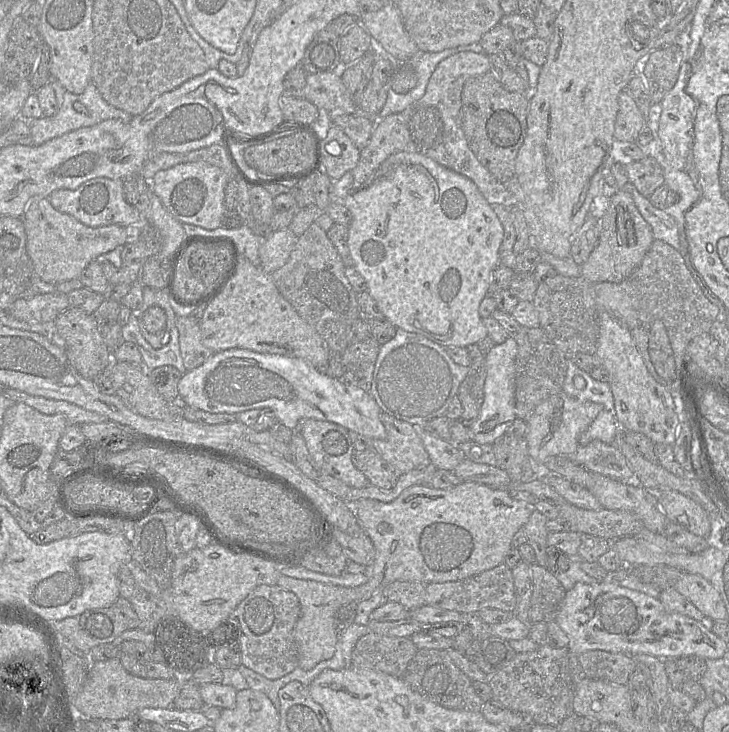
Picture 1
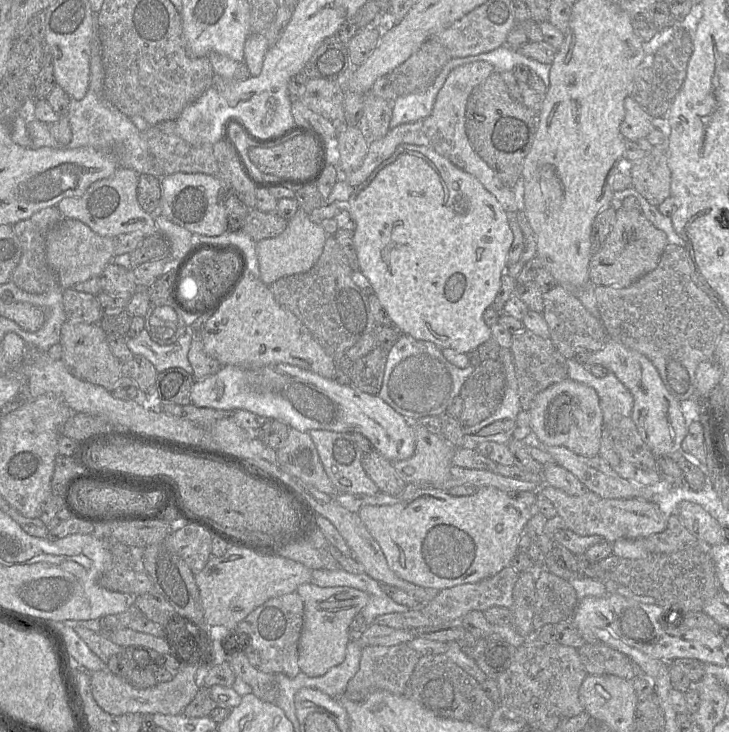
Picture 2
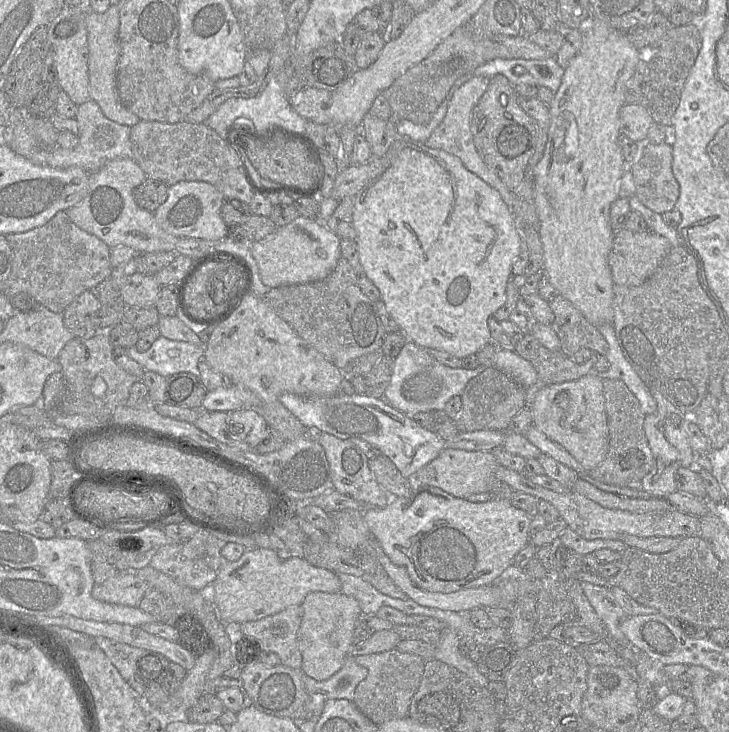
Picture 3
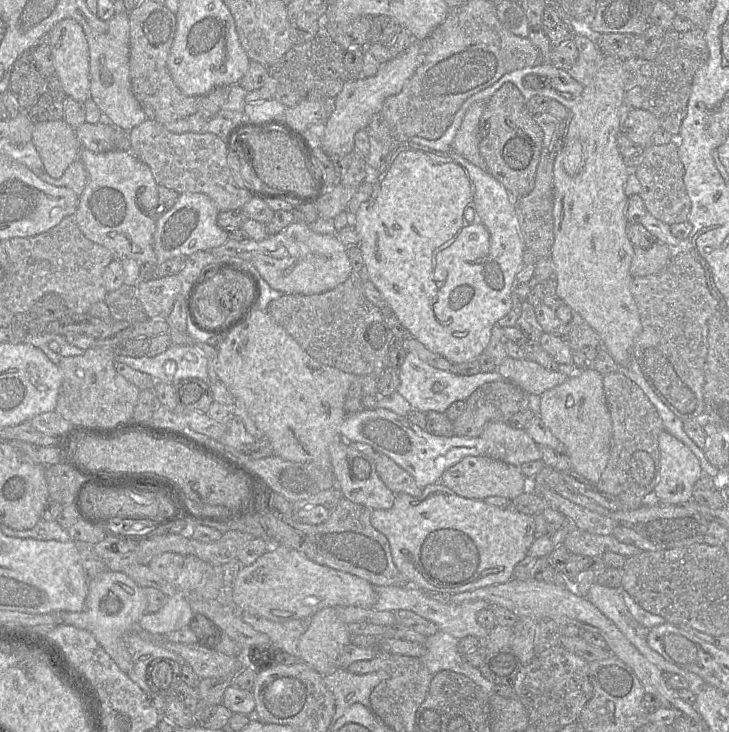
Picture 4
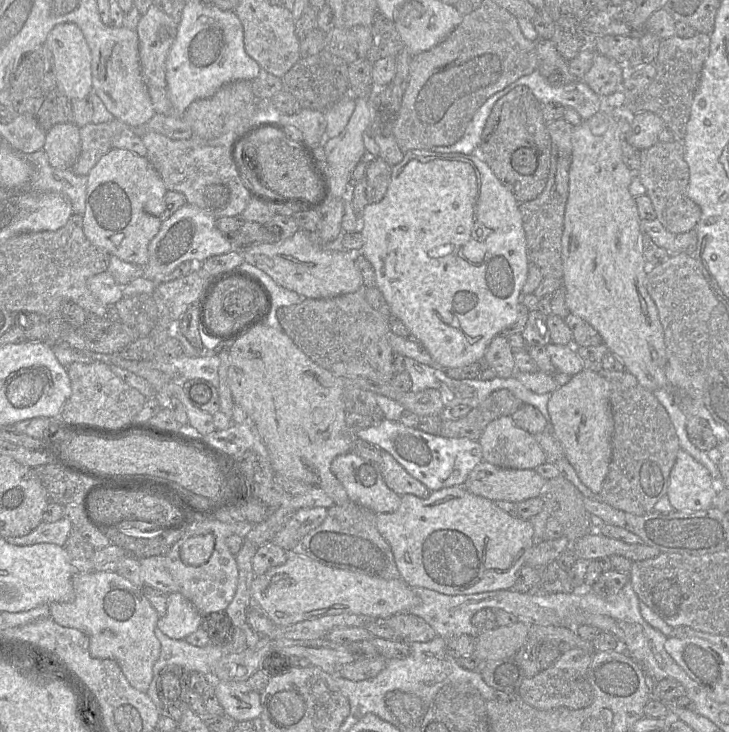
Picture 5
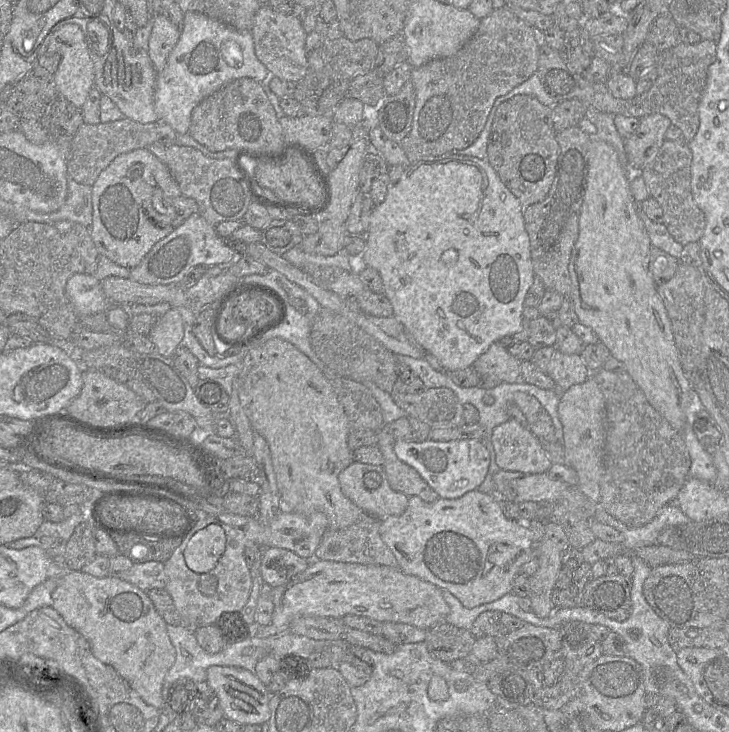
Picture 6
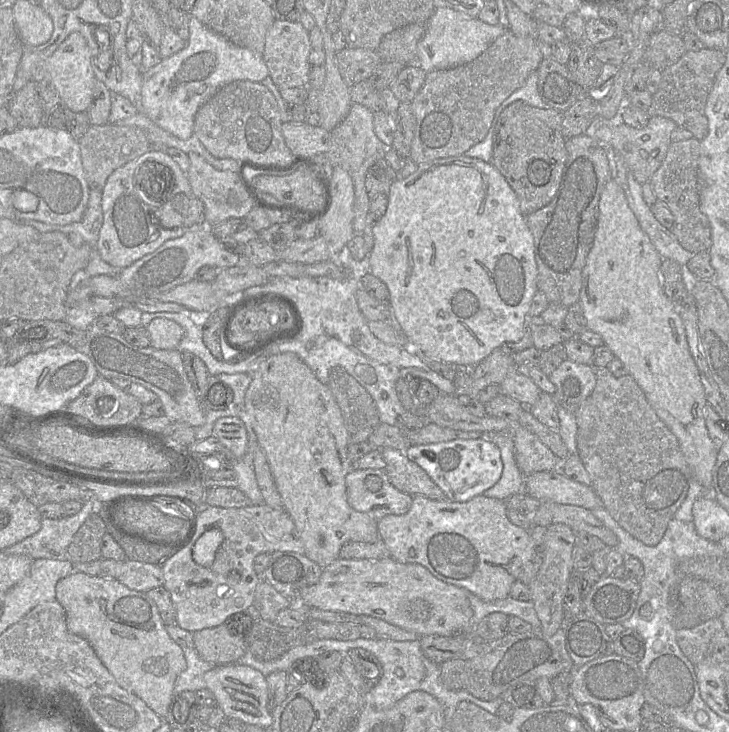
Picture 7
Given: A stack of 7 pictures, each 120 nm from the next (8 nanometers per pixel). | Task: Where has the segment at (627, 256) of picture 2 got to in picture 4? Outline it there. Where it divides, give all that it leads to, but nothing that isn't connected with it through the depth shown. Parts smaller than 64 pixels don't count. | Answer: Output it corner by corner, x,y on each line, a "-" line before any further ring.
656,241
648,249
635,248
630,266
632,277
645,277
661,272
672,257
672,248

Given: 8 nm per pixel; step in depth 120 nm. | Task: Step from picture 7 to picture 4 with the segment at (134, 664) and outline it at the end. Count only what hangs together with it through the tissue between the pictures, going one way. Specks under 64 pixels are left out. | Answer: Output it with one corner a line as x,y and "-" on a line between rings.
106,570
88,580
88,592
84,608
80,612
51,612
58,613
61,623
87,630
93,634
98,644
112,658
121,671
128,673
132,669
131,655
127,650
125,636
138,630
138,622
143,614
147,612
147,598
143,589
130,579
124,572
113,572

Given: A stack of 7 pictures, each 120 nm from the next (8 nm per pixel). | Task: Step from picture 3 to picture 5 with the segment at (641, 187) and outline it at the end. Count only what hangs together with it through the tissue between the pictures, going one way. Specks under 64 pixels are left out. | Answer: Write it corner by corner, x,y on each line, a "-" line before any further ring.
682,141
658,142
641,152
641,164
636,175
651,199
656,219
675,235
694,230
699,222
701,209
688,196
689,166
684,159

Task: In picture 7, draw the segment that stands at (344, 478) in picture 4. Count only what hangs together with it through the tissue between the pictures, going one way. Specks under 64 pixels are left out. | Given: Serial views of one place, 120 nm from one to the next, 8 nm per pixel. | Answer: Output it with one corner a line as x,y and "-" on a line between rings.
352,469
345,477
349,505
375,520
387,515
404,515
413,496
397,490
384,469

